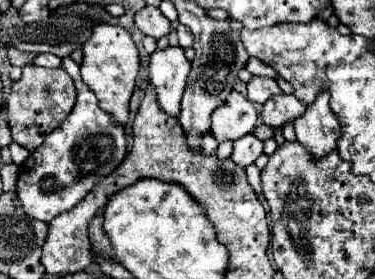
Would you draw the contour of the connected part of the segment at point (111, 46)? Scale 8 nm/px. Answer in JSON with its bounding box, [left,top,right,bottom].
[80,19,138,125]

